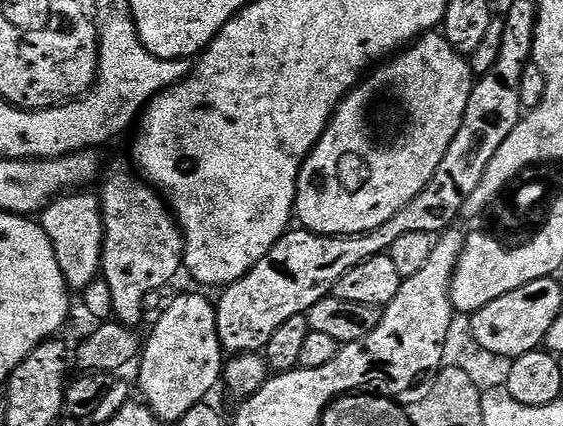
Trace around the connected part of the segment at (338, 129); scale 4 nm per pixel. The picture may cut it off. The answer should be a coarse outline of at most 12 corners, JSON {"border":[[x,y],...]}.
{"border":[[439,32],[372,69],[303,162],[294,217],[364,234],[433,180],[470,61]]}

